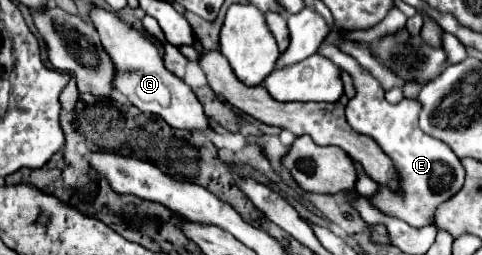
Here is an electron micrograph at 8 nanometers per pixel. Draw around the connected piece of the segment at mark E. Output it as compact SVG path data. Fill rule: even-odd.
M323 45L323 47L319 47L319 53L327 59L331 59L337 67L343 67L347 73L351 73L357 93L345 107L347 123L355 131L359 131L363 135L371 135L373 139L383 137L383 139L375 139L375 141L379 143L379 147L383 147L385 155L391 155L391 161L395 163L395 169L399 171L399 179L403 179L403 195L395 195L395 191L383 191L383 187L379 187L377 193L373 197L369 197L369 201L383 215L397 217L397 219L409 223L411 227L429 225L435 209L441 203L445 203L447 199L451 199L451 195L455 195L463 187L465 169L463 169L459 157L451 151L451 147L447 147L447 143L443 143L435 137L429 137L419 129L419 111L421 111L419 101L405 99L399 105L391 105L385 101L385 97L383 97L385 91L381 89L381 85L351 55L343 53L335 45Z

